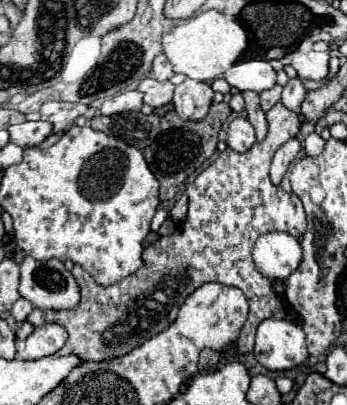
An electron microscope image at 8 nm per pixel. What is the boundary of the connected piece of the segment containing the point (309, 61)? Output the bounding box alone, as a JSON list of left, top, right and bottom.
[291,51,329,81]

